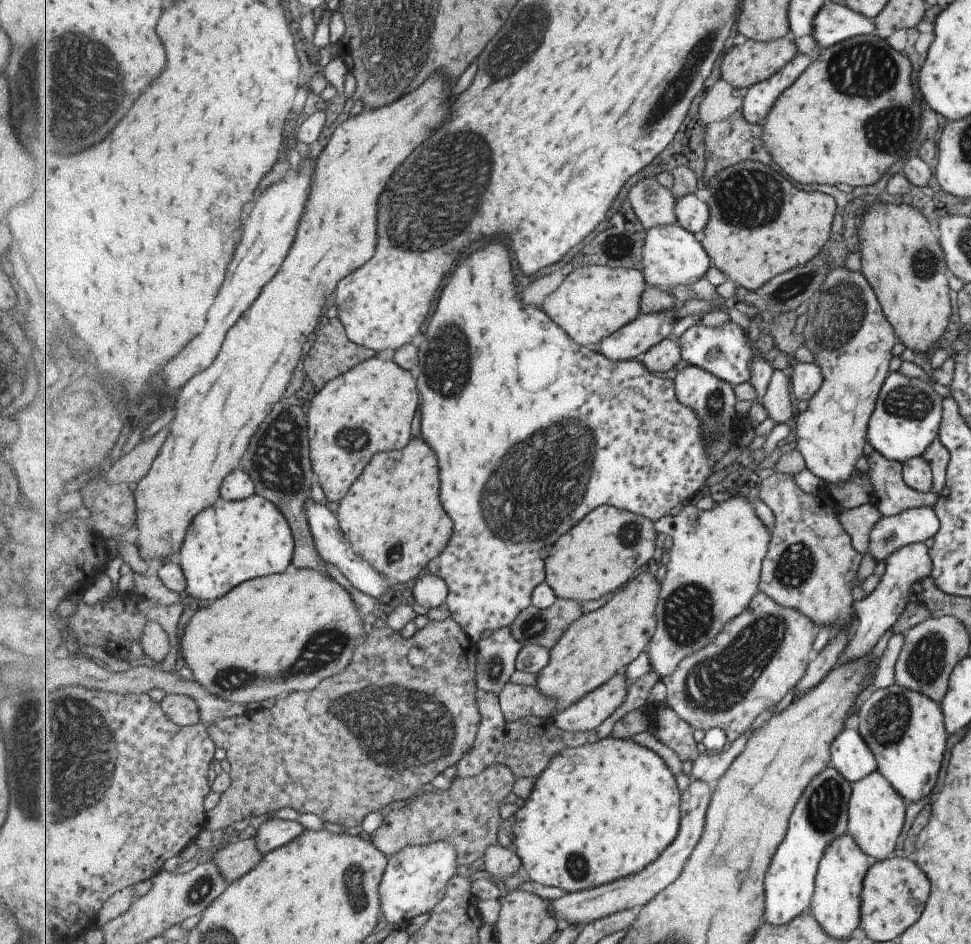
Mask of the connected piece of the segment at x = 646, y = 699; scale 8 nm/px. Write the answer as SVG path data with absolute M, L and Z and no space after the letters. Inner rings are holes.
M651 670L643 678L630 682L629 694L625 702L615 711L615 714L611 715L611 718L603 722L597 730L578 733L561 730L554 719L551 718L542 720L533 717L527 720L509 722L502 710L500 697L493 694L493 692L479 691L478 707L479 712L481 712L482 723L474 747L457 764L457 775L463 776L463 778L473 778L477 774L481 774L489 764L507 764L513 770L515 776L519 777L540 775L549 766L549 762L557 756L557 752L563 752L565 748L599 742L603 738L613 736L615 724L623 720L630 712L646 706L650 702L650 696L655 685L662 680L655 670Z

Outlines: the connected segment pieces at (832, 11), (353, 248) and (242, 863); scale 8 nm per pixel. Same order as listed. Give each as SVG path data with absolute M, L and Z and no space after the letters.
M827 1L815 15L811 38L819 48L824 49L853 36L874 33L875 25L872 20L845 8L843 3Z
M433 76L431 80L427 80L427 84L423 84L423 88L415 90L411 96L403 96L403 100L397 100L385 108L379 108L379 110L364 109L358 115L349 118L340 124L330 136L328 143L324 146L324 149L317 157L317 178L315 178L315 186L313 186L313 194L311 194L311 200L307 204L307 212L301 220L301 226L299 226L299 236L293 244L293 250L289 252L287 260L283 262L283 268L279 270L279 276L275 276L275 280L271 280L271 284L267 284L267 288L263 288L263 296L259 296L259 300L255 300L255 304L239 318L239 324L235 324L235 328L231 328L231 332L227 334L227 344L223 344L223 352L219 352L219 360L215 360L215 364L211 364L211 368L207 368L207 372L201 372L199 376L195 376L195 380L191 380L191 384L187 384L187 388L183 388L183 392L179 392L178 398L175 400L174 409L175 416L172 422L168 425L169 438L167 442L160 447L159 456L157 460L153 463L151 470L143 477L143 480L138 482L138 486L135 489L136 494L136 508L137 508L137 529L131 535L133 537L134 543L137 544L141 556L145 562L150 560L159 560L163 565L169 564L173 561L179 560L179 554L182 550L183 543L185 542L187 533L190 531L191 525L195 522L195 519L206 511L208 508L215 506L215 502L219 500L221 496L221 490L223 481L226 479L227 474L231 474L235 468L239 468L244 456L246 455L247 448L250 447L251 440L254 439L257 430L261 428L261 424L267 420L269 412L273 410L273 406L285 396L287 388L289 388L289 382L293 378L293 372L297 368L297 364L301 362L301 356L303 356L303 346L307 344L307 339L315 335L315 330L319 325L319 318L329 300L329 296L335 293L339 283L342 282L343 278L351 272L355 272L357 268L361 268L363 264L367 264L373 256L375 256L375 246L377 246L377 206L379 206L379 196L381 192L385 190L389 178L393 176L393 172L409 158L409 154L427 140L427 136L443 124L443 120L447 118L449 114L449 104L447 104L447 96L449 96L449 88L445 86L443 82L443 76Z
M251 837L248 840L233 840L227 843L211 854L210 859L217 864L223 878L227 879L227 884L231 884L257 868L264 856L255 837Z

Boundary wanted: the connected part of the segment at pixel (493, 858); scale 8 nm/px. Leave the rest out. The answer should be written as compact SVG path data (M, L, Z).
M490 846L483 858L482 866L492 876L492 880L497 883L503 883L503 880L513 874L523 865L522 857L513 850L505 846Z

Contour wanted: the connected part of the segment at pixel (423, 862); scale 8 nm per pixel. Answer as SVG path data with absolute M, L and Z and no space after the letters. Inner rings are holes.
M439 840L433 844L411 846L388 857L386 874L379 886L383 917L387 923L396 928L406 926L415 916L431 912L446 898L450 882L459 872L459 853L455 848L454 844Z

